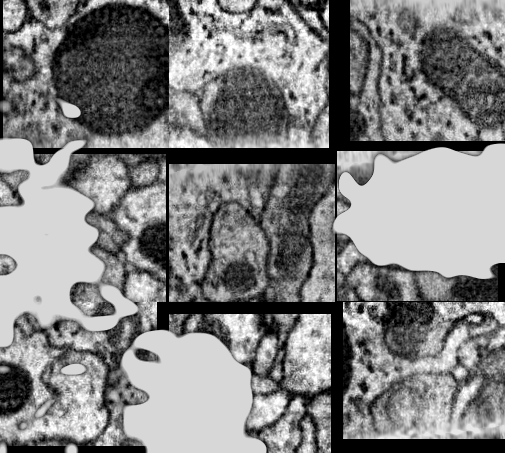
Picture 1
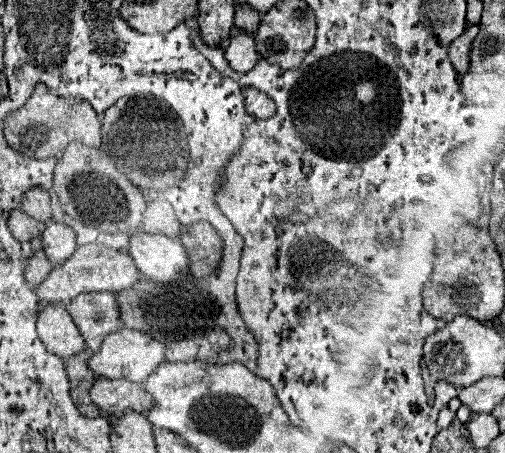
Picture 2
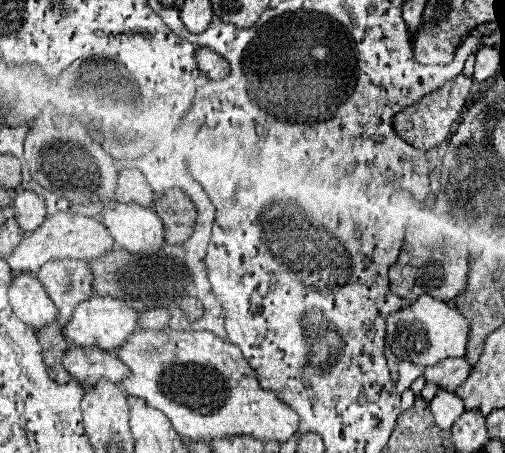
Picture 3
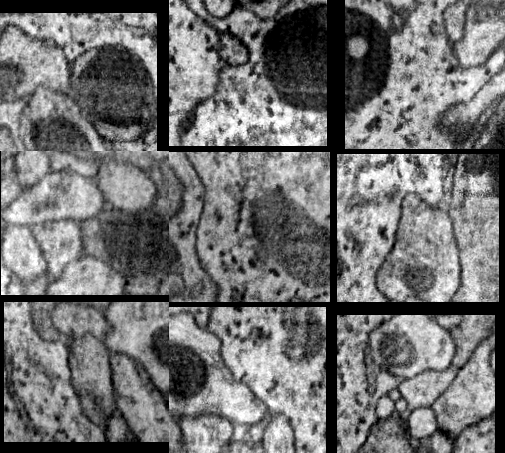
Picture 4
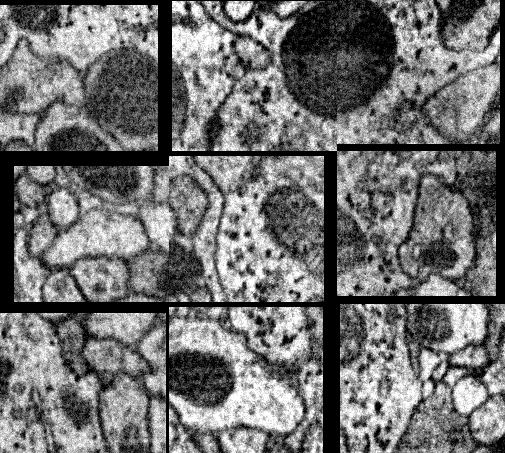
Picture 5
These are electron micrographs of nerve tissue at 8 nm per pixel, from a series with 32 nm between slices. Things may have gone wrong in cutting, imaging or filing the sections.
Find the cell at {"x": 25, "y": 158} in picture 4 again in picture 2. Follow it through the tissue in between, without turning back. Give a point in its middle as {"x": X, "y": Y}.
{"x": 58, "y": 239}

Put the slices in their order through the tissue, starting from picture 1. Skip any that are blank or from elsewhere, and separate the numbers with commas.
1, 5, 3, 2, 4

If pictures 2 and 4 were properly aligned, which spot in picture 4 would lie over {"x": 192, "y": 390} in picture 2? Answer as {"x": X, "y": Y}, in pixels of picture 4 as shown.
{"x": 155, "y": 321}

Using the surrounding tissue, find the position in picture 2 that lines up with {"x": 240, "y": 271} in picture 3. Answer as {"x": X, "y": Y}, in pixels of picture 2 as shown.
{"x": 270, "y": 304}

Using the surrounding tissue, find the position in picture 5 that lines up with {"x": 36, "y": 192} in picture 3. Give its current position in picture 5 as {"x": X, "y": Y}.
{"x": 70, "y": 188}

